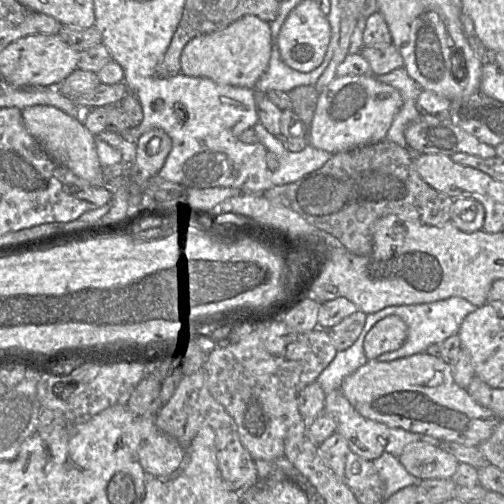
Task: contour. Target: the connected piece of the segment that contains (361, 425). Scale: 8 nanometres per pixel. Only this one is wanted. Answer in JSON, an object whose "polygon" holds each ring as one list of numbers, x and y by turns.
{"polygon":[[340,388,326,395,324,413,335,420,337,432,344,436,355,454,374,461,385,452,389,427,362,416]]}

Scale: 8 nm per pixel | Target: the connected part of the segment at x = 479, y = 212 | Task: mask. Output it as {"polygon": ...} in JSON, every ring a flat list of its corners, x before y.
{"polygon":[[466,197,453,198,450,221,463,232,471,233,483,228,485,208,482,203]]}

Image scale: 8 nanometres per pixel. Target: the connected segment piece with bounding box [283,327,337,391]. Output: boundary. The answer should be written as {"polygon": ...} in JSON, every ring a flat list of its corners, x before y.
{"polygon":[[317,327,300,334,296,340,289,343,283,357,301,362,300,391,316,381,320,373,334,359,336,353,337,349,331,342,328,329]]}

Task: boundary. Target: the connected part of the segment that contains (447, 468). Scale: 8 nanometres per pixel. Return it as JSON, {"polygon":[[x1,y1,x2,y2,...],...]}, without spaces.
{"polygon":[[425,442,407,444,398,459,407,472,421,480,451,479,459,465,453,455]]}

